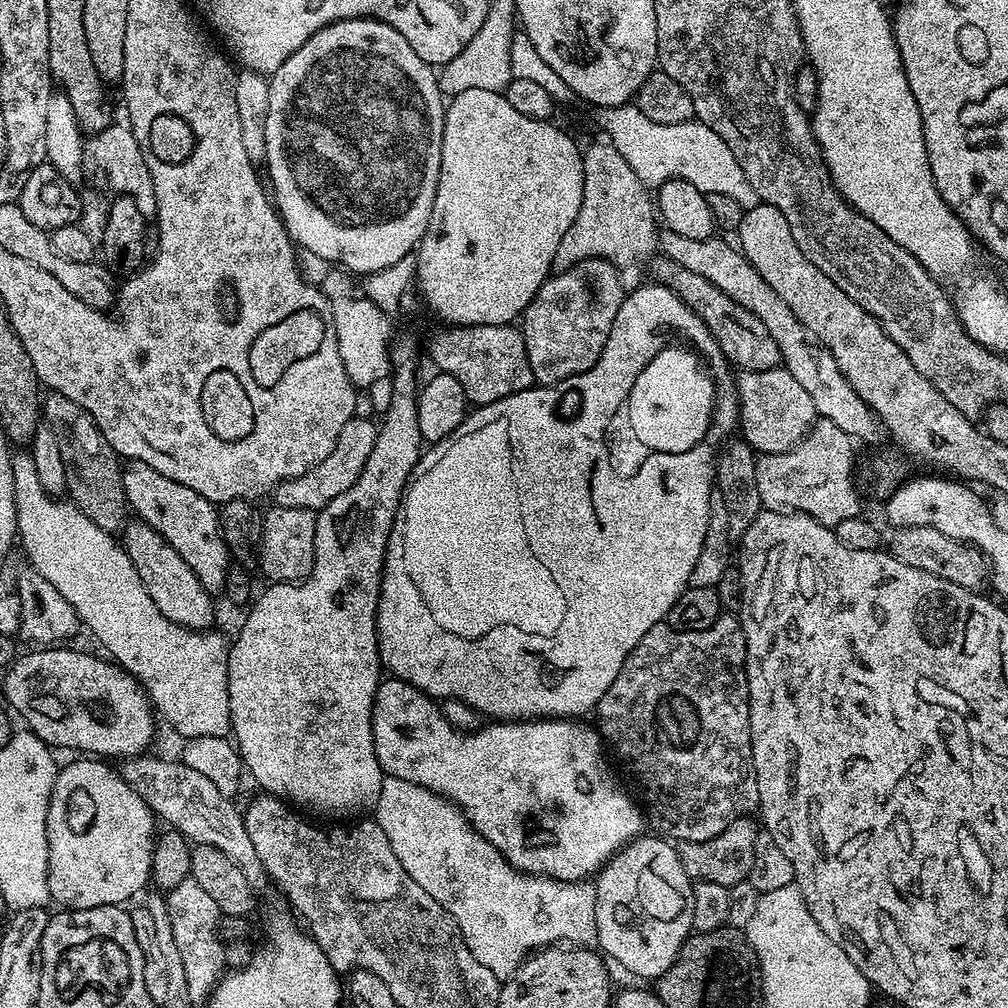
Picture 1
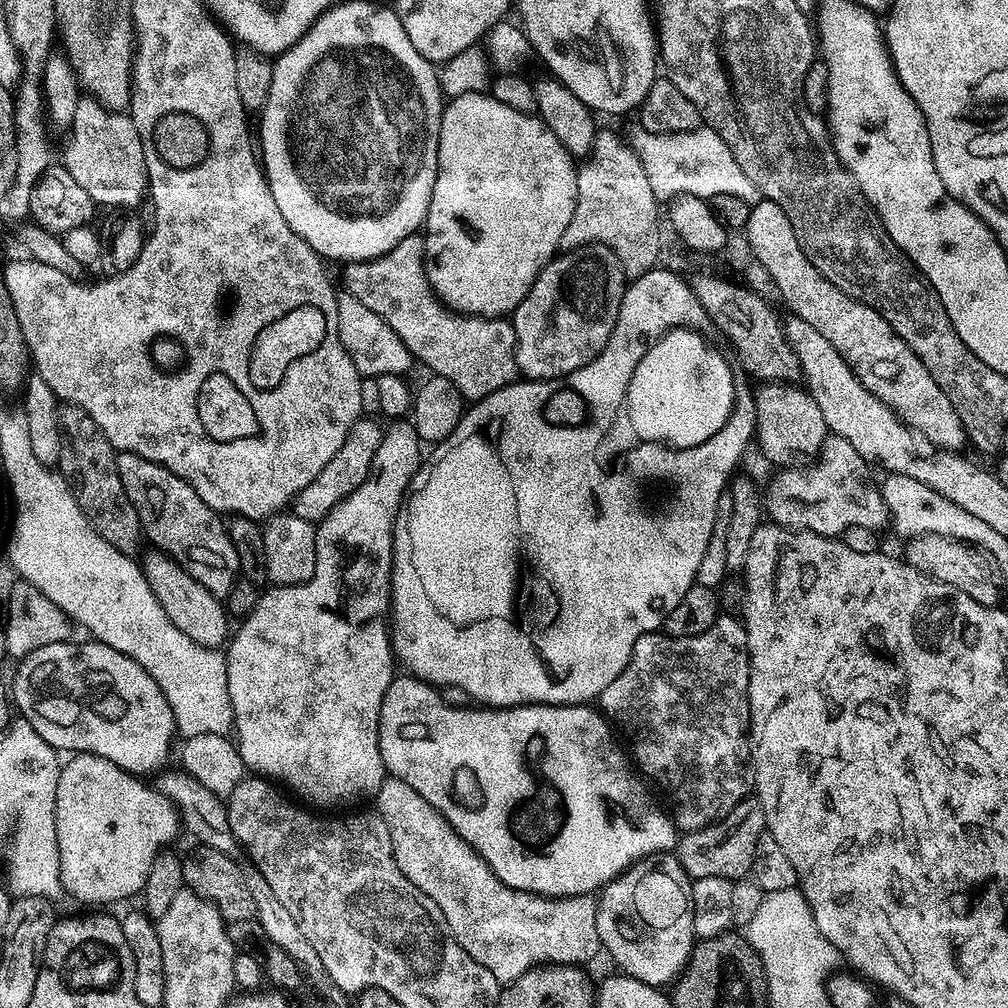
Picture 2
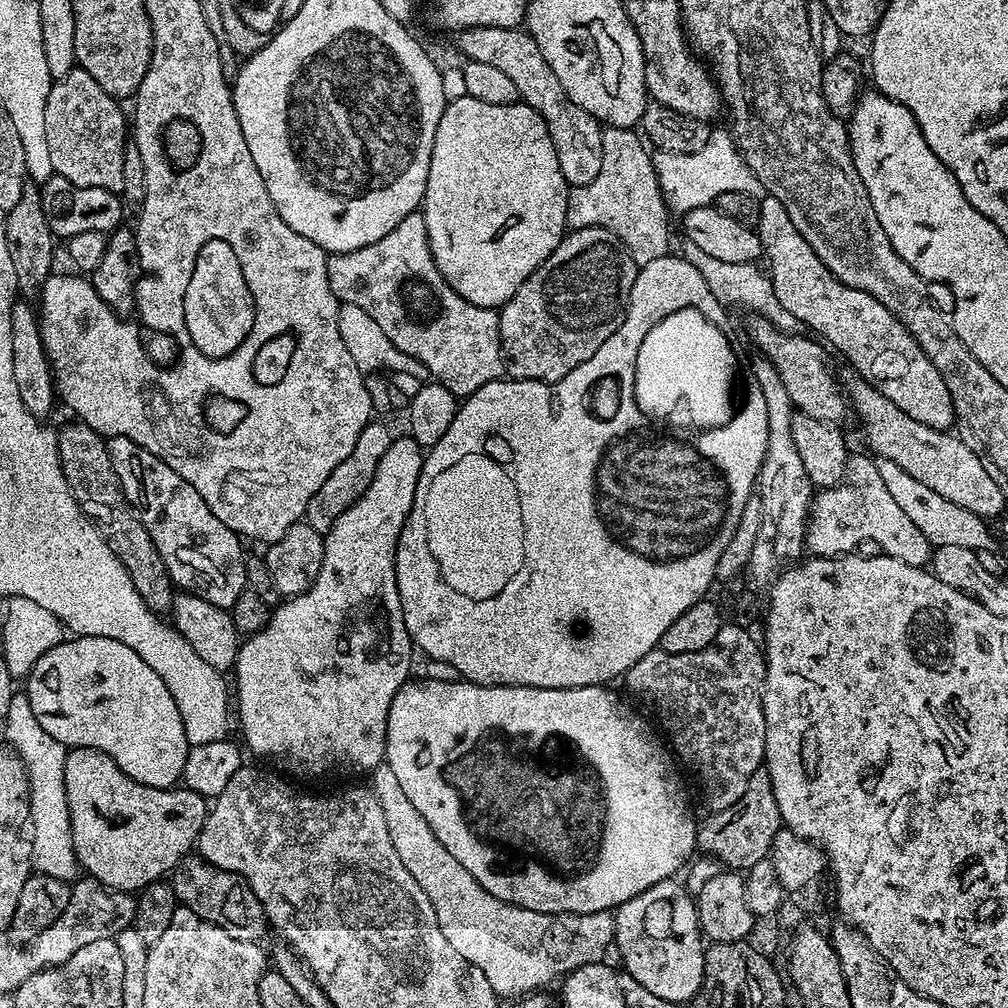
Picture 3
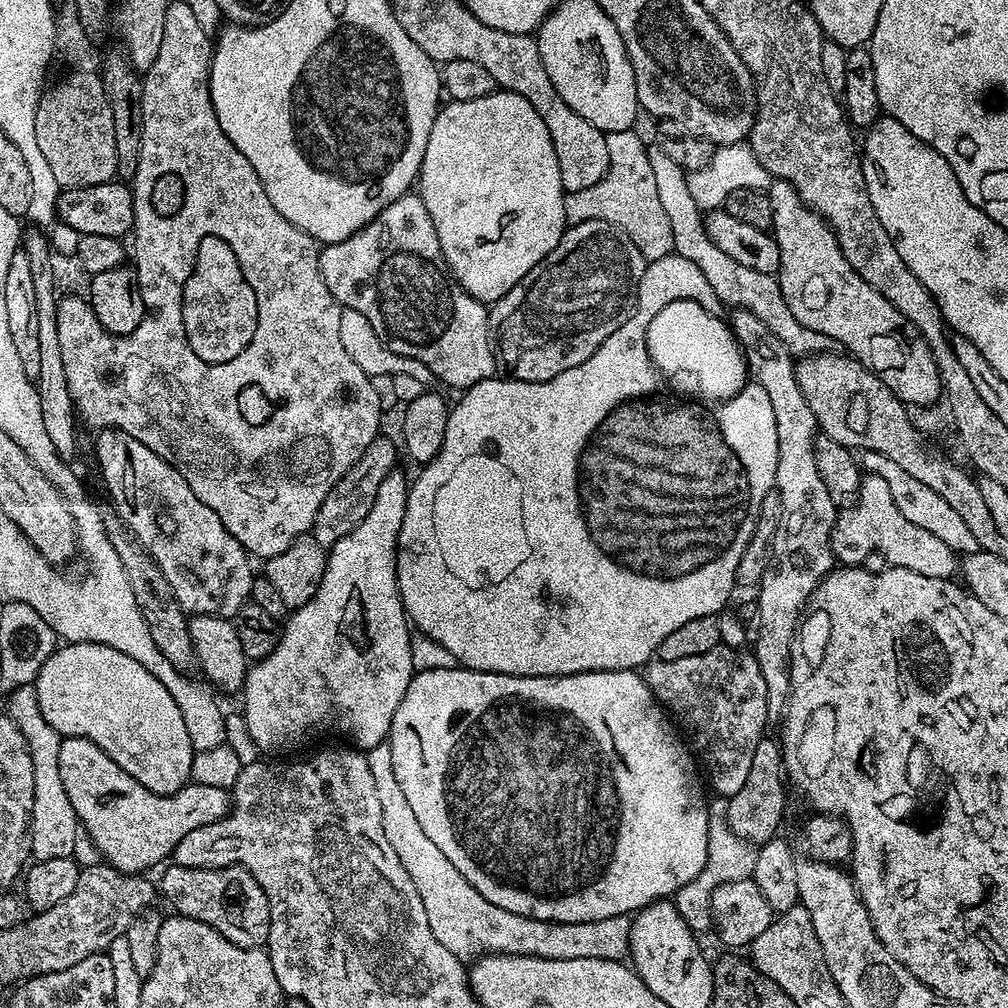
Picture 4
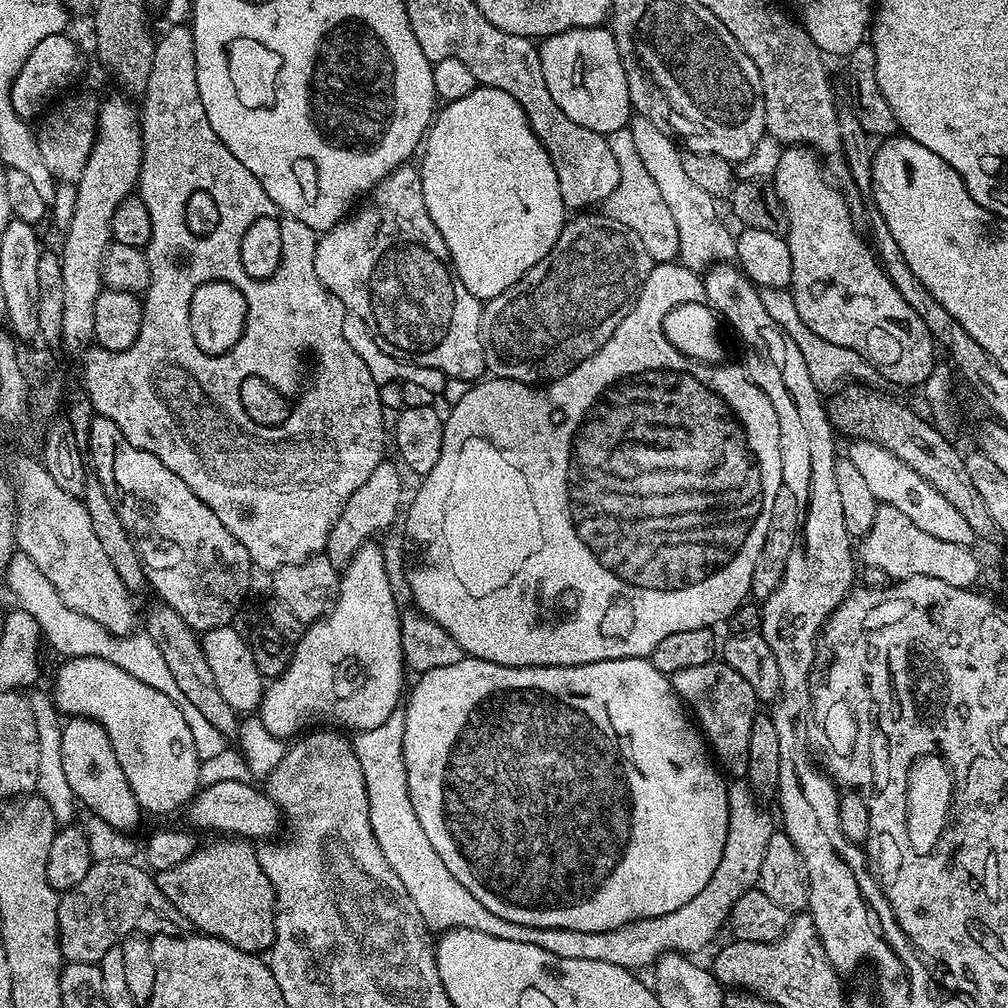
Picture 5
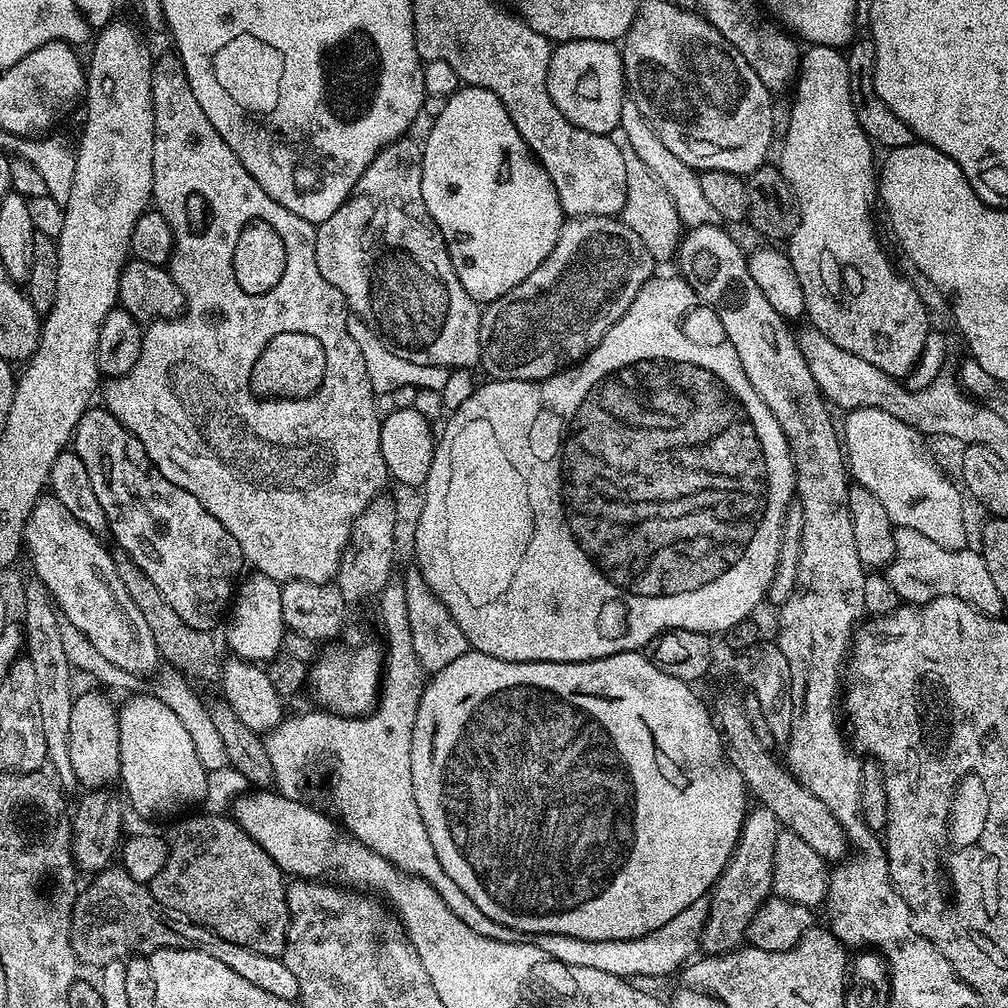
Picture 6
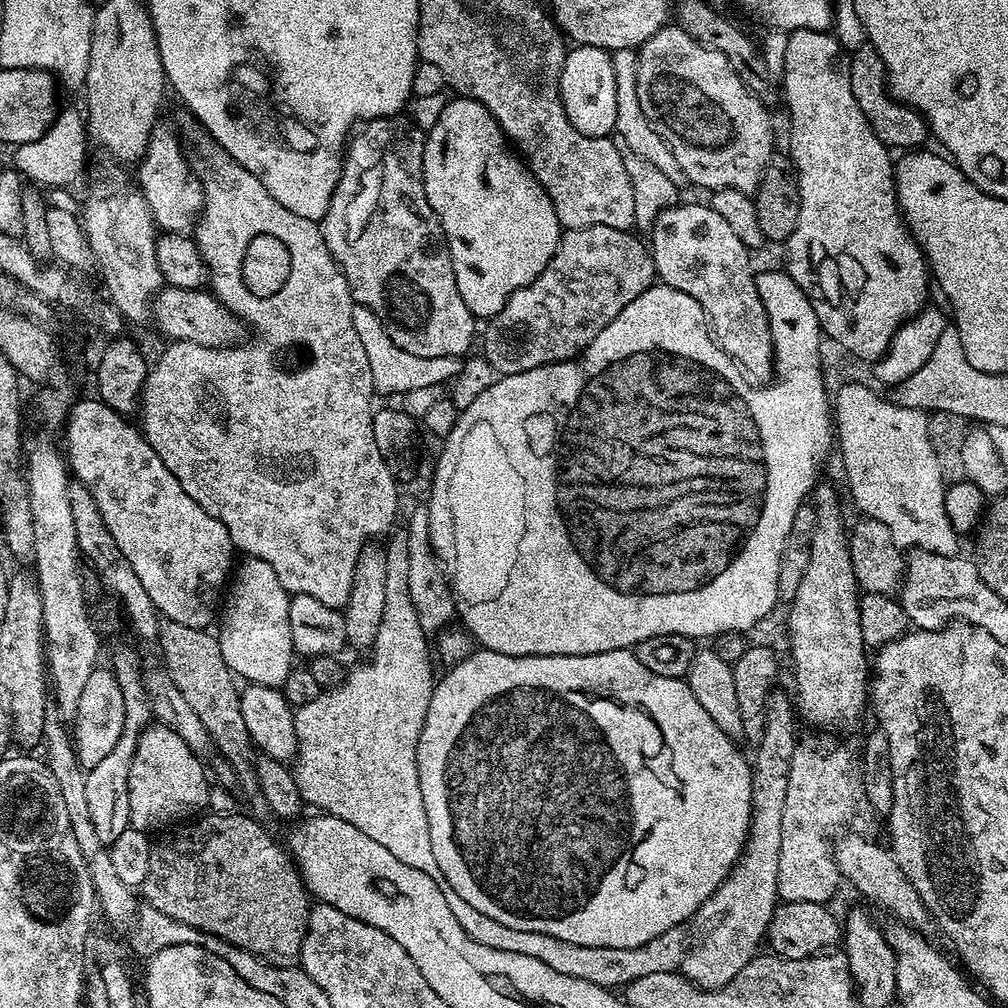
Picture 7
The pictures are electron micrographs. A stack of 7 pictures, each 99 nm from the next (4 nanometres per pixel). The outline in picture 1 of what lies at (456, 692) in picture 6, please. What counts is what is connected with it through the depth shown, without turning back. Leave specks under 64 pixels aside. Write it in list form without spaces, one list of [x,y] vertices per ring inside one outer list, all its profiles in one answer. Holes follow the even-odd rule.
[[[381,679],[380,684],[376,687],[376,697],[372,707],[374,754],[378,758],[380,767],[389,776],[402,778],[406,782],[414,782],[418,786],[428,788],[431,792],[436,792],[439,796],[445,796],[447,800],[452,801],[464,813],[464,817],[472,823],[473,830],[482,834],[482,838],[486,838],[486,842],[495,846],[508,859],[508,863],[519,872],[526,872],[534,876],[548,876],[551,880],[583,880],[599,873],[611,856],[616,855],[629,840],[635,840],[637,836],[641,835],[643,828],[640,827],[645,827],[646,824],[641,805],[637,801],[636,805],[620,789],[615,774],[610,769],[604,768],[605,749],[602,747],[602,737],[593,725],[591,728],[588,724],[580,724],[584,722],[576,718],[537,718],[519,722],[488,722],[485,723],[488,724],[485,728],[480,728],[477,732],[468,732],[463,736],[444,717],[444,712],[439,706],[441,707],[433,697],[427,696],[422,690],[410,686],[404,680]]]

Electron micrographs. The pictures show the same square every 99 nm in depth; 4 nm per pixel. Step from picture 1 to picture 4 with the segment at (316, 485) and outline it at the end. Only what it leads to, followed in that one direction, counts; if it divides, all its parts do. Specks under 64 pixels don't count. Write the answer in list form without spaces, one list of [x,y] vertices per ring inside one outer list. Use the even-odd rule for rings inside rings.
[[[387,434],[376,436],[374,442],[366,446],[366,454],[362,454],[362,458],[358,458],[358,462],[350,466],[348,473],[334,485],[330,494],[322,498],[322,506],[318,506],[318,514],[314,518],[310,534],[325,550],[333,548],[339,540],[346,538],[346,534],[350,534],[350,530],[354,530],[354,526],[358,526],[362,518],[370,514],[370,506],[374,506],[378,486],[382,486],[386,474],[397,467],[396,448],[398,452],[397,441],[395,444]]]

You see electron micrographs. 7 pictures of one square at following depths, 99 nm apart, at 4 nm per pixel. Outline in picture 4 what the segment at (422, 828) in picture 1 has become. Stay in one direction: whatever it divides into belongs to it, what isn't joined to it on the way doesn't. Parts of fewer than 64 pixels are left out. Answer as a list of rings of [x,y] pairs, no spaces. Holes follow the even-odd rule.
[[[387,743],[376,748],[367,749],[370,774],[374,774],[374,790],[378,794],[378,803],[382,806],[382,830],[386,834],[386,842],[398,854],[398,862],[406,866],[406,874],[410,874],[410,882],[422,897],[422,906],[426,906],[426,918],[430,918],[430,930],[434,930],[434,938],[450,950],[450,954],[461,958],[479,958],[485,954],[503,954],[505,956],[537,956],[551,960],[566,958],[602,958],[603,960],[623,961],[628,956],[628,943],[632,929],[632,916],[615,916],[602,918],[598,922],[574,922],[573,924],[555,924],[549,920],[535,920],[518,914],[510,914],[510,910],[502,910],[502,906],[494,906],[494,902],[486,902],[454,865],[450,858],[434,846],[434,841],[422,831],[418,818],[414,818],[414,810],[410,802],[406,802],[406,794],[402,794],[402,786],[398,786],[398,778],[394,778],[394,762],[390,758]]]

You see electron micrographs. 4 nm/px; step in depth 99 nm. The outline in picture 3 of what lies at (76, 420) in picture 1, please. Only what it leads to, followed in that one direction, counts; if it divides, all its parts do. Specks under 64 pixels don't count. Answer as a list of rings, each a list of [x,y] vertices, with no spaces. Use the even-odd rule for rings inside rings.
[[[72,423],[66,425],[61,432],[55,433],[62,470],[66,474],[72,496],[78,502],[79,508],[96,525],[101,540],[106,542],[110,550],[114,550],[118,562],[122,562],[124,570],[130,574],[132,588],[138,590],[148,610],[157,614],[167,613],[172,607],[173,582],[146,526],[142,526],[136,509],[124,497],[120,479],[118,474],[114,474],[114,466],[110,462],[108,440],[99,436],[90,426]]]

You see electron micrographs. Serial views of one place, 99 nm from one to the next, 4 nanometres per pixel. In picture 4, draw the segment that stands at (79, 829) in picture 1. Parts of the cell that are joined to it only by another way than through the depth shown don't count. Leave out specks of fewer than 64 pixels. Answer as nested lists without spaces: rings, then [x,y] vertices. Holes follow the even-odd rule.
[[[65,736],[58,746],[58,771],[62,774],[62,786],[66,786],[66,795],[74,806],[74,814],[79,827],[88,831],[92,844],[101,852],[103,859],[117,868],[119,872],[147,873],[147,868],[155,864],[163,865],[171,857],[174,846],[182,842],[190,830],[198,830],[198,826],[210,826],[210,822],[218,822],[227,816],[228,809],[232,807],[232,798],[229,789],[218,786],[204,786],[189,782],[182,790],[178,790],[173,796],[154,794],[142,786],[110,754],[103,752],[94,742],[77,736]]]

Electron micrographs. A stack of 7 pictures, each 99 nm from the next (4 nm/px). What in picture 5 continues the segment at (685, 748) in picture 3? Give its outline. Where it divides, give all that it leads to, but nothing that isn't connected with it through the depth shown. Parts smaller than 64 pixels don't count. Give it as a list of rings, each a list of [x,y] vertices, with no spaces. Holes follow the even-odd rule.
[[[719,659],[702,666],[690,666],[690,670],[678,670],[671,673],[670,679],[672,689],[680,695],[681,704],[698,725],[719,767],[724,770],[729,768],[733,777],[743,777],[748,770],[750,730],[758,714],[754,686],[750,686],[750,682],[746,682],[746,678],[738,674],[738,670]]]

